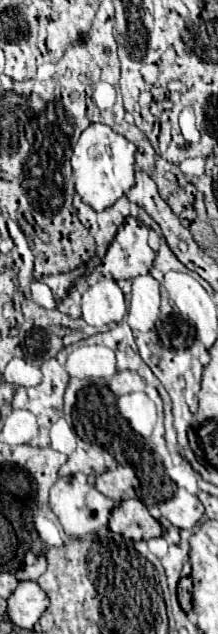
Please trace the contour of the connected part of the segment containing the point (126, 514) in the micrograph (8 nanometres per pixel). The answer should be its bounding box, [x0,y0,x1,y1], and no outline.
[109,499,161,539]

